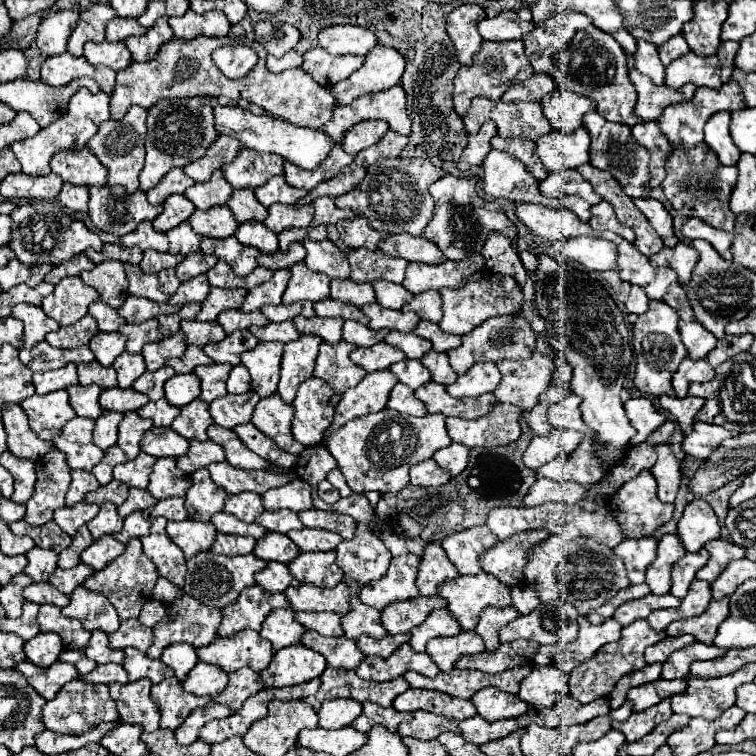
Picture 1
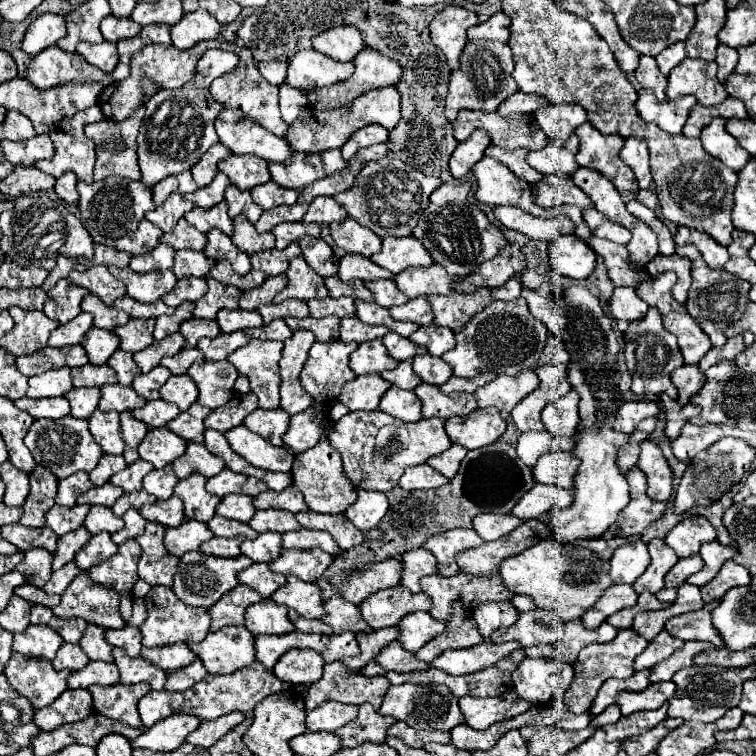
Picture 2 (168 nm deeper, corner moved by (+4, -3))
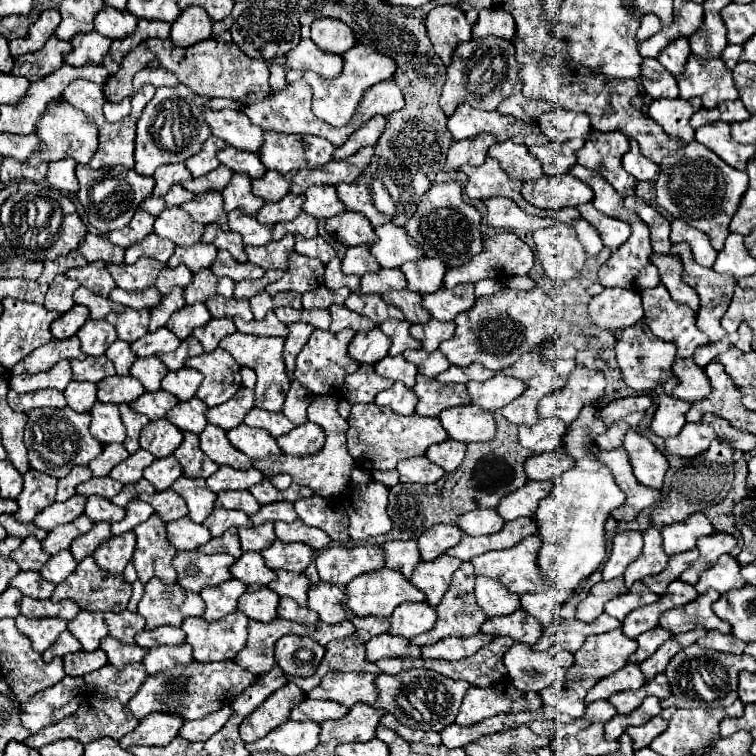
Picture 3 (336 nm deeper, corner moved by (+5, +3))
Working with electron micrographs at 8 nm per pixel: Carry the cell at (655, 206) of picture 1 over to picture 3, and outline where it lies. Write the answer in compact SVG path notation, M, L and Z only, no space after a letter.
M627 196L625 206L633 210L651 230L651 242L653 242L653 252L657 254L669 254L671 248L671 224L667 218L663 218L655 208L651 208L647 202L643 202L639 196Z

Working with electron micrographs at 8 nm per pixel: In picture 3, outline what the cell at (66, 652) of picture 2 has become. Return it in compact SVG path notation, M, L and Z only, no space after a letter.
M67 630L55 640L55 644L53 646L49 646L49 650L45 650L41 656L43 656L43 660L45 662L51 662L55 656L65 656L65 654L69 654L69 652L77 652L81 646L79 646L79 642L73 638L73 634L69 634Z

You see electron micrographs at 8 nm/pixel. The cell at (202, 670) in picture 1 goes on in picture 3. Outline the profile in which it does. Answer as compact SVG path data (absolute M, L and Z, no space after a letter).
M185 642L177 644L177 646L151 648L143 658L147 674L157 674L161 670L169 670L169 668L173 668L177 664L185 664L185 662L193 662L191 646Z

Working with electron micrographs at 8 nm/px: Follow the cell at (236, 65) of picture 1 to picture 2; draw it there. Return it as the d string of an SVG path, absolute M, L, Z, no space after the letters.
M206 50L198 60L198 76L190 84L184 84L182 88L170 92L156 92L146 102L146 116L140 126L136 150L144 186L154 188L160 180L190 170L208 152L208 148L218 142L214 120L222 106L214 104L208 86L214 78L232 72L236 64L240 64L240 58L234 52Z

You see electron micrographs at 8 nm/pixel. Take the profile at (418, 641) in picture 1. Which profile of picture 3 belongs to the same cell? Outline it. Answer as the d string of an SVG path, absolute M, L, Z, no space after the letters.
M403 602L397 606L397 610L393 610L389 622L389 634L413 638L421 632L427 632L437 622L437 612L427 602Z

